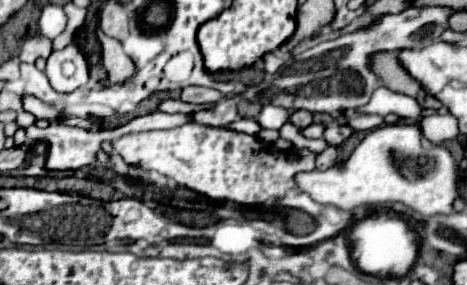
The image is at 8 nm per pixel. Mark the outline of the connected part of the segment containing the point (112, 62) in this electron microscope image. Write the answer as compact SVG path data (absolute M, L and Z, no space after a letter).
M100 28L97 29L96 35L102 44L101 64L108 72L108 80L116 82L116 84L124 84L136 72L132 58L128 54L124 54L122 44L118 40L106 36Z

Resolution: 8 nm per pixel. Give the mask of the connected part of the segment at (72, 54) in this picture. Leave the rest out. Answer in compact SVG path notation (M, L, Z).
M68 44L64 50L54 50L46 60L46 76L54 90L72 92L88 80L86 58L74 44Z

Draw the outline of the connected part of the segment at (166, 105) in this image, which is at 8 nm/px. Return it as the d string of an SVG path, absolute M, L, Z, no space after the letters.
M164 100L162 101L159 106L158 110L169 113L169 114L174 114L174 113L193 113L196 112L200 109L210 109L214 107L215 104L205 104L204 106L200 105L195 105L195 104L189 104L182 102L181 100Z

